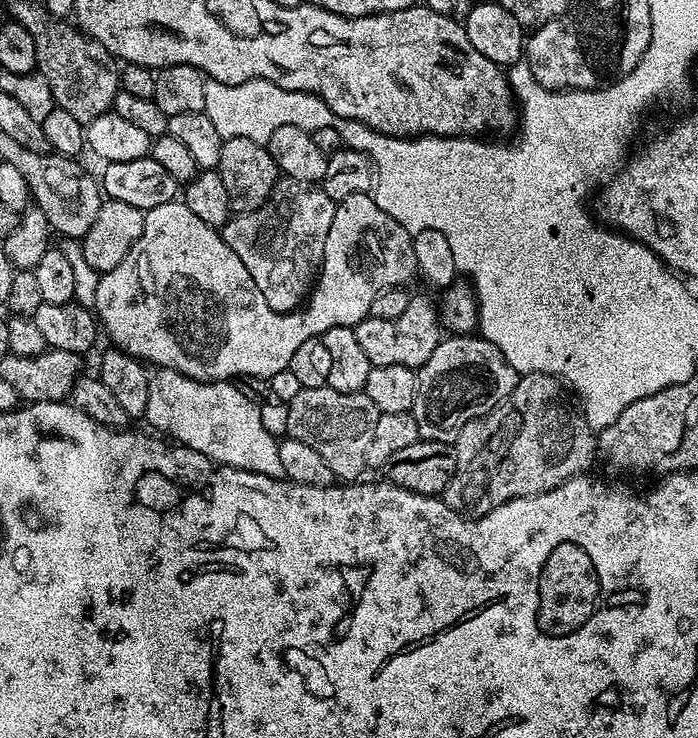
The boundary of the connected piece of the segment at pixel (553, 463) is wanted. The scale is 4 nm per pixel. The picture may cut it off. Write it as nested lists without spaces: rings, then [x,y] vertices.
[[[530,372],[521,375],[517,379],[514,390],[502,401],[494,410],[490,410],[481,416],[478,420],[466,422],[460,431],[455,433],[454,447],[456,450],[456,469],[450,478],[450,482],[444,487],[442,499],[445,504],[449,504],[455,512],[459,512],[461,516],[475,518],[484,516],[490,510],[494,510],[498,506],[502,506],[506,502],[510,502],[519,496],[533,496],[534,494],[542,494],[546,490],[554,490],[562,482],[566,482],[571,476],[578,476],[589,471],[588,468],[592,464],[592,459],[597,459],[598,456],[598,436],[597,433],[584,421],[581,409],[568,401],[569,393],[566,391],[565,385],[559,379],[550,374],[542,374],[541,372]]]

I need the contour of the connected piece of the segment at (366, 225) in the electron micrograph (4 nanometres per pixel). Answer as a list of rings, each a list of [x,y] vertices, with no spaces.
[[[366,192],[350,194],[350,198],[339,201],[336,205],[334,222],[330,226],[330,234],[326,238],[324,264],[320,267],[319,277],[306,303],[295,312],[275,312],[266,302],[266,298],[262,298],[262,290],[258,290],[254,286],[254,278],[250,278],[250,270],[246,270],[246,266],[242,266],[242,258],[238,258],[238,254],[234,254],[234,250],[230,246],[226,246],[223,235],[217,229],[211,228],[206,222],[202,222],[202,218],[190,214],[188,207],[179,199],[174,199],[162,206],[154,206],[149,212],[144,213],[142,234],[138,238],[138,242],[134,242],[130,254],[126,254],[126,258],[122,258],[122,262],[118,262],[118,266],[114,266],[114,270],[101,275],[96,291],[94,312],[98,317],[98,324],[103,335],[105,332],[112,339],[111,343],[115,347],[129,352],[132,356],[137,356],[139,360],[156,368],[169,368],[175,372],[181,372],[184,376],[189,376],[192,380],[207,380],[209,382],[213,380],[232,382],[244,375],[271,378],[274,374],[288,368],[290,358],[294,358],[294,354],[298,350],[298,346],[302,346],[302,342],[321,338],[331,327],[351,328],[355,326],[359,320],[368,319],[370,302],[374,302],[374,298],[378,298],[378,294],[382,294],[382,290],[411,285],[411,280],[415,281],[418,276],[416,251],[412,245],[412,237],[413,233],[407,232],[398,222],[394,222],[394,218],[390,218],[390,214],[386,214],[386,210],[382,210],[382,206],[378,206],[375,195]]]

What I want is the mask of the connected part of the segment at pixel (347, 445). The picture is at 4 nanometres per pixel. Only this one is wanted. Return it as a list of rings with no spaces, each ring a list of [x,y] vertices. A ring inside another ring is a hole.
[[[330,387],[301,388],[288,405],[286,433],[291,439],[306,442],[330,466],[333,477],[344,482],[356,482],[366,472],[366,450],[374,439],[374,429],[378,426],[379,410],[370,402],[363,391],[339,393]]]

